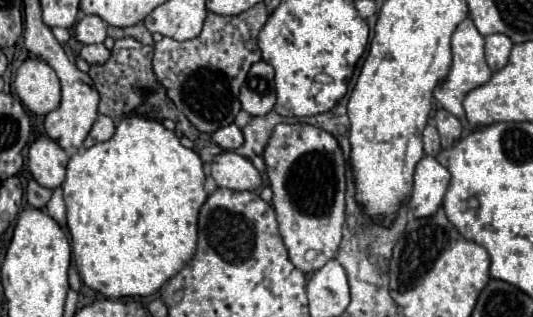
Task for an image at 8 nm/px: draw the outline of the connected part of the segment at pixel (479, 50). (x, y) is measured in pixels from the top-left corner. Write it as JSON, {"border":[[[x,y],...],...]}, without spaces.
{"border":[[[465,18],[457,26],[457,30],[453,34],[453,40],[451,40],[451,52],[453,52],[453,64],[449,68],[447,78],[435,88],[435,100],[447,112],[455,114],[457,118],[463,118],[463,106],[461,106],[461,102],[463,102],[465,94],[469,90],[473,90],[473,88],[489,82],[489,78],[491,78],[491,70],[489,70],[489,66],[485,62],[485,56],[483,56],[483,36],[477,32],[475,24],[469,18]]]}

